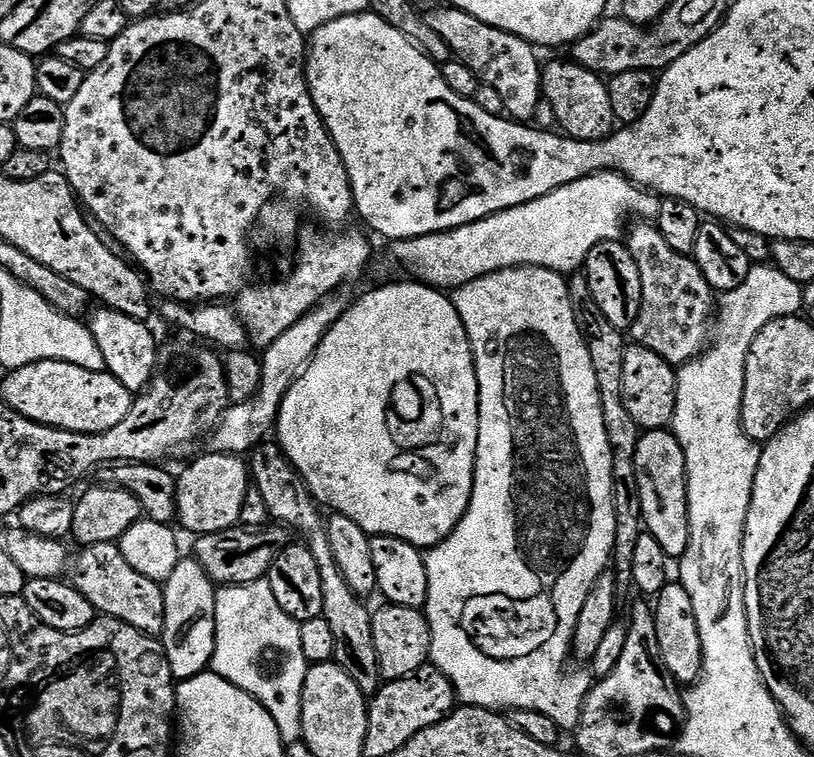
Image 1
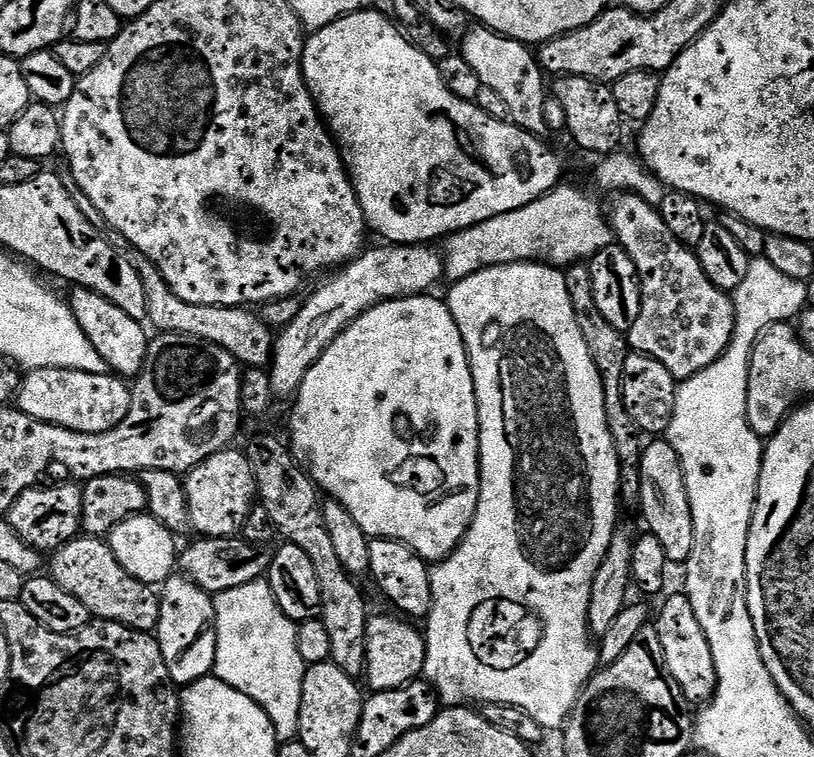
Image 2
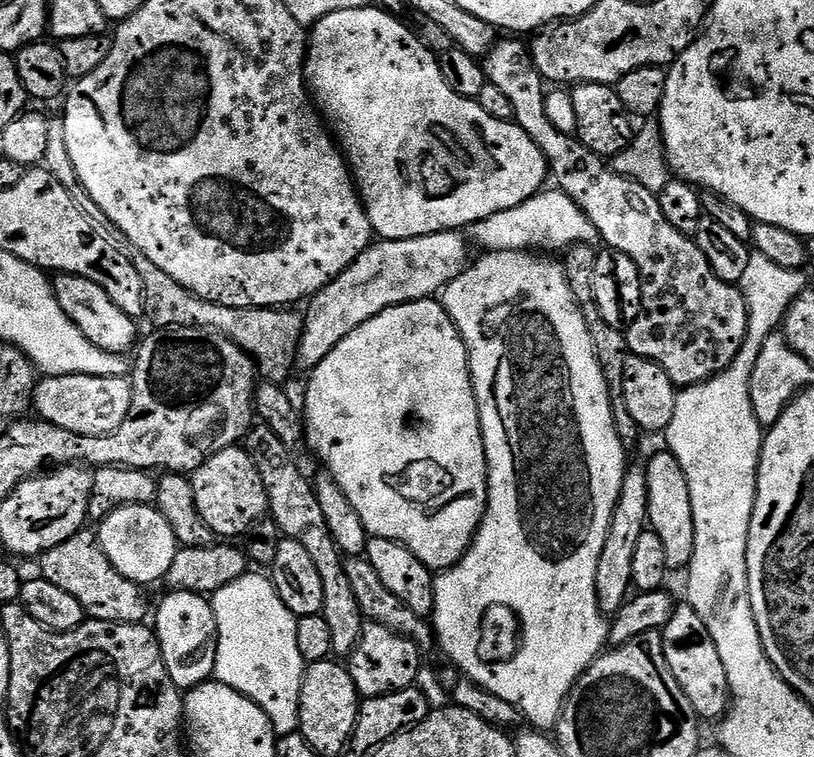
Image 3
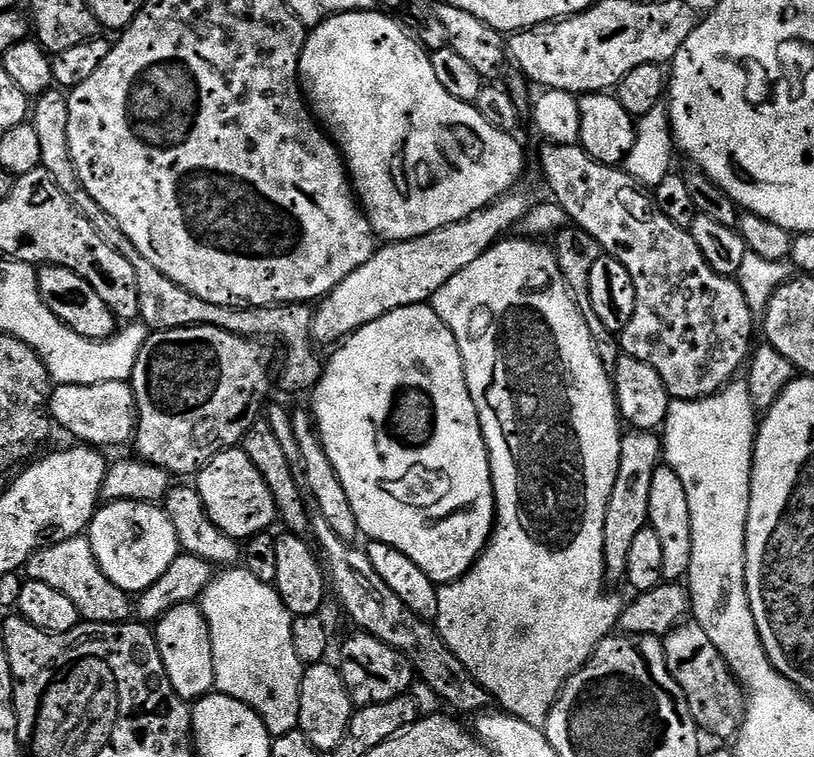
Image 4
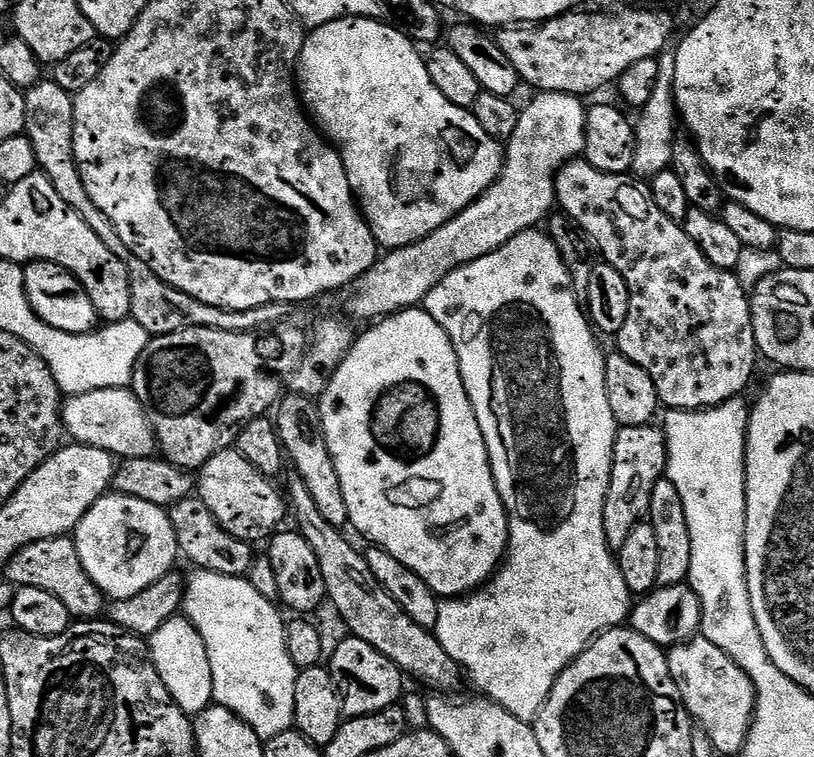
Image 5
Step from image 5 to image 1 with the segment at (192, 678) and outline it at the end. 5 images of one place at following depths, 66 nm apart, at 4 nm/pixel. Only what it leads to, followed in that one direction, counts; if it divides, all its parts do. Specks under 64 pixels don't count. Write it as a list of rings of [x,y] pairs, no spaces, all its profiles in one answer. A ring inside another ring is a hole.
[[[182,558],[174,566],[174,574],[163,581],[166,614],[164,615],[164,653],[177,681],[194,678],[212,663],[216,649],[216,594],[217,585],[202,570],[195,558]]]

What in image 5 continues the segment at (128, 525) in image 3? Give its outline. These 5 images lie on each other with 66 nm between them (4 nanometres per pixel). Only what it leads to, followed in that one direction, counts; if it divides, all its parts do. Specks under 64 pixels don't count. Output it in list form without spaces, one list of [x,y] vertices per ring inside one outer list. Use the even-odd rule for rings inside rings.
[[[106,494],[82,518],[74,533],[84,569],[112,600],[134,598],[177,567],[176,534],[168,512],[142,498]]]

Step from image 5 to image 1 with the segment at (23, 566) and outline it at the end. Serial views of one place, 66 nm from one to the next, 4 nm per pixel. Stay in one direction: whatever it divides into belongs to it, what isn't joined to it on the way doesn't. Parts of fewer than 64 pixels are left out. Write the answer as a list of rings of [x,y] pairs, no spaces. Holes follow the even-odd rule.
[[[119,543],[89,544],[79,551],[70,564],[70,583],[80,591],[82,598],[86,598],[86,602],[90,602],[101,617],[126,622],[147,636],[163,637],[166,602],[161,581],[138,574],[138,570],[134,570],[134,566],[122,558]]]

